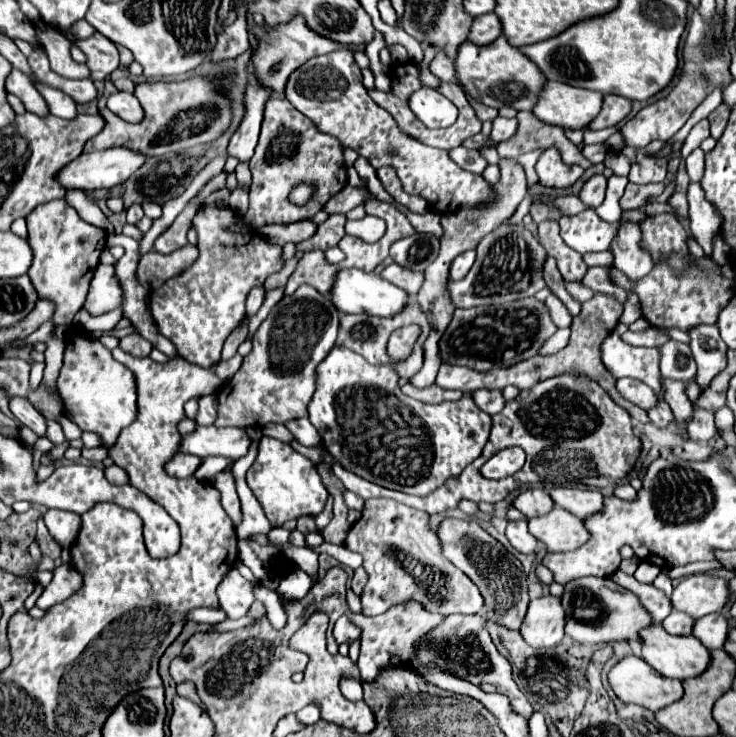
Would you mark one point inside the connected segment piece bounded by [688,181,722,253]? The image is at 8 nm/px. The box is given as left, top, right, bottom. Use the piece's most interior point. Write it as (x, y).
(703, 218)

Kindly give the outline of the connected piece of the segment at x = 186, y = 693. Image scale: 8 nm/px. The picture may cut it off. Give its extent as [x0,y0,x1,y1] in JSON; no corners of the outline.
[176,683,206,709]

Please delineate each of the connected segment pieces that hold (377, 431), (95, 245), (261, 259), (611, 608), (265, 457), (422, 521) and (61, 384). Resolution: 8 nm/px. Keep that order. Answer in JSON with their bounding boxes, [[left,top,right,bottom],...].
[[308,325,492,495],[26,199,106,325],[150,205,282,369],[562,577,650,645],[246,437,328,527],[344,499,482,615],[58,333,138,447]]

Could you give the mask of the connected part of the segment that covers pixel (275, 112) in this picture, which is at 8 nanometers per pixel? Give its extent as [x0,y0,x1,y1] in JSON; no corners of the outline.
[244,97,346,227]

